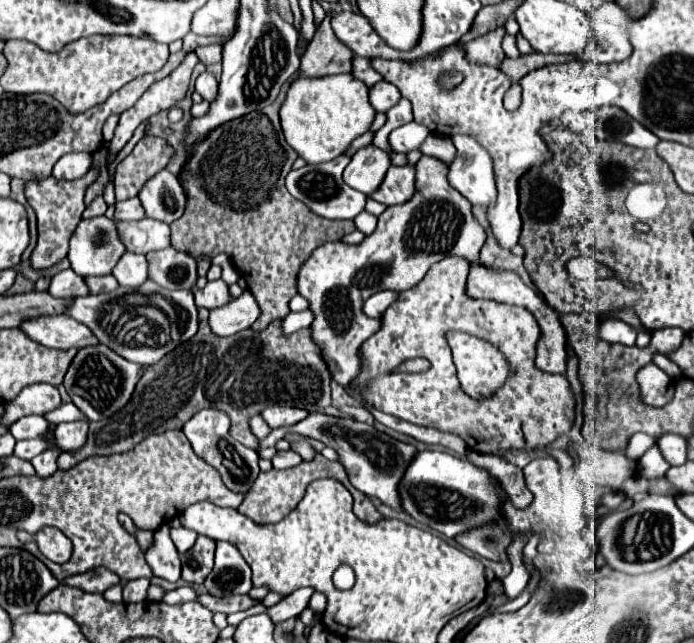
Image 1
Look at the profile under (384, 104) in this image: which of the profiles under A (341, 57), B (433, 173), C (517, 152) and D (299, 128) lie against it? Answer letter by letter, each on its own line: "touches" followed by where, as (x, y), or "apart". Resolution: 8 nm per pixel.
A: apart
B: apart
C: touches (394, 86)
D: touches (370, 101)

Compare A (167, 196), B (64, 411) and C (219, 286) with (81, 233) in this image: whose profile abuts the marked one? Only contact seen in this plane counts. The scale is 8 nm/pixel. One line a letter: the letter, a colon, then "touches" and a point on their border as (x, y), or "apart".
A: apart
B: apart
C: apart

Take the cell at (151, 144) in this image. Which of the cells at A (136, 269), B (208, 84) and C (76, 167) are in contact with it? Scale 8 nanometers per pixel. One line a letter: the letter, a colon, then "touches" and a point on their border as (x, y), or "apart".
A: apart
B: apart
C: apart

